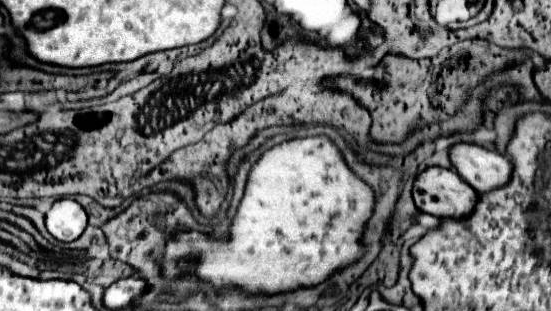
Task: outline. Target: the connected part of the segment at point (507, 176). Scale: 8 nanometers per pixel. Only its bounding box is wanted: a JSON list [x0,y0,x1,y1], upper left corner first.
[451,143,513,193]

